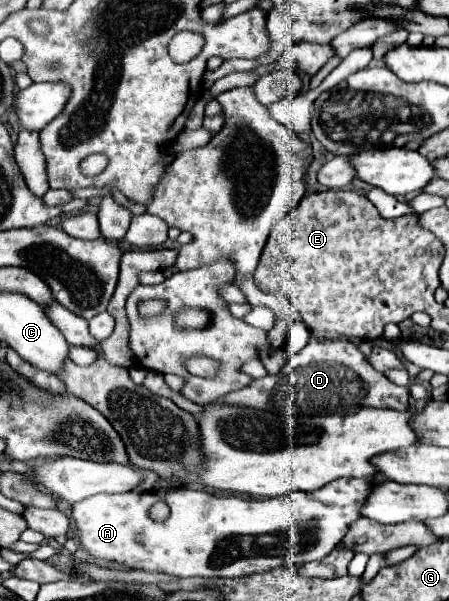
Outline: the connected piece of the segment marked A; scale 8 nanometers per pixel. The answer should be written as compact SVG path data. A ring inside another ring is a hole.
M341 478L323 486L315 492L293 492L281 498L269 500L243 500L239 496L215 496L205 490L191 490L191 488L177 488L163 492L123 492L123 494L95 494L91 498L81 500L71 510L71 522L77 532L77 540L81 548L99 560L109 560L117 564L125 564L133 570L147 570L147 572L163 572L179 578L199 576L199 578L241 578L257 572L267 572L279 566L301 566L313 560L321 560L331 554L345 534L349 532L351 524L361 518L361 508L373 488L377 486L375 480L369 478ZM167 498L167 506L171 514L163 522L155 522L147 516L149 508L159 500ZM141 528L141 546L135 546L135 532Z

